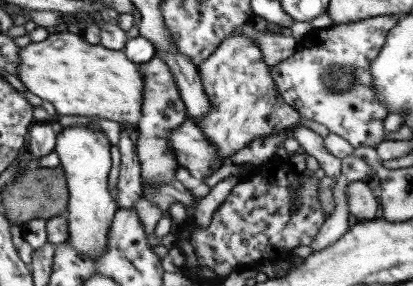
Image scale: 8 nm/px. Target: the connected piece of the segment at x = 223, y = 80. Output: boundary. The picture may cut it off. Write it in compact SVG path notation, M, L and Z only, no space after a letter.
M246 32L223 39L217 50L203 64L199 64L198 72L205 93L211 99L212 111L201 122L198 119L189 120L219 149L223 160L233 157L249 141L287 133L301 124L299 112L280 97L269 68L263 61L263 51L257 41Z

